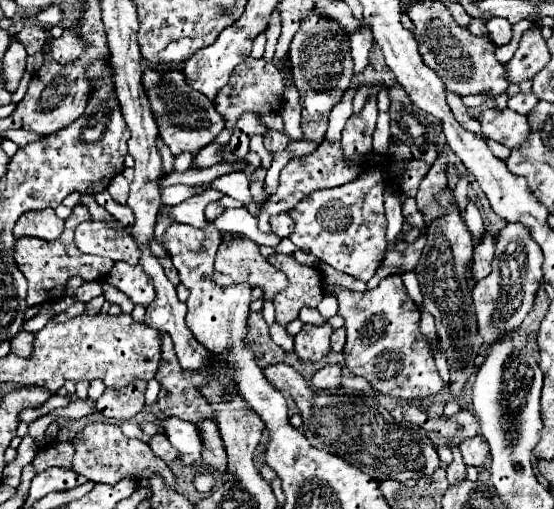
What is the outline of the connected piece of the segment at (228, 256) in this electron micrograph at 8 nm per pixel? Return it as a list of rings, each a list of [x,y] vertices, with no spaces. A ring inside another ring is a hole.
[[[242,237],[242,239],[232,239],[220,245],[218,255],[216,255],[216,265],[214,265],[214,281],[218,285],[238,285],[238,283],[250,283],[252,287],[262,287],[264,289],[264,299],[272,299],[276,293],[284,291],[288,287],[288,279],[282,271],[272,267],[266,257],[262,257],[258,243]]]

